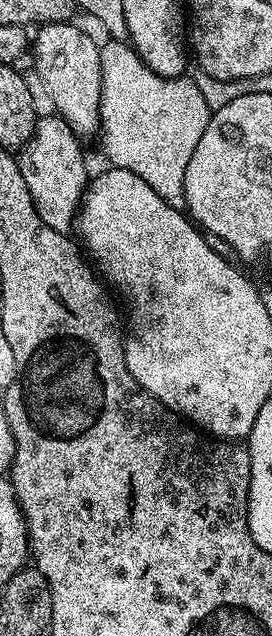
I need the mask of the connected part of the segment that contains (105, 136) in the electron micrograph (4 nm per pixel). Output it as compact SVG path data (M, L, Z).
M113 38L105 42L100 48L102 93L98 107L102 152L113 167L127 168L144 178L164 202L185 209L184 170L208 126L211 110L193 79L160 77L148 70L129 43Z

